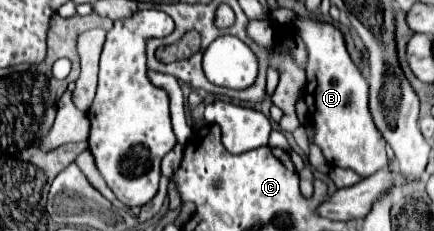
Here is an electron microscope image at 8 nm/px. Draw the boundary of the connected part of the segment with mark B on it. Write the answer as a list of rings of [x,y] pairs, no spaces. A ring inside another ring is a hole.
[[[313,18],[299,20],[299,36],[303,38],[309,60],[307,60],[307,96],[309,118],[315,124],[315,144],[323,150],[325,158],[339,168],[349,168],[361,178],[387,168],[385,140],[379,136],[369,108],[367,108],[367,80],[353,64],[343,32],[329,22],[317,22]],[[325,54],[325,56],[323,56]]]

